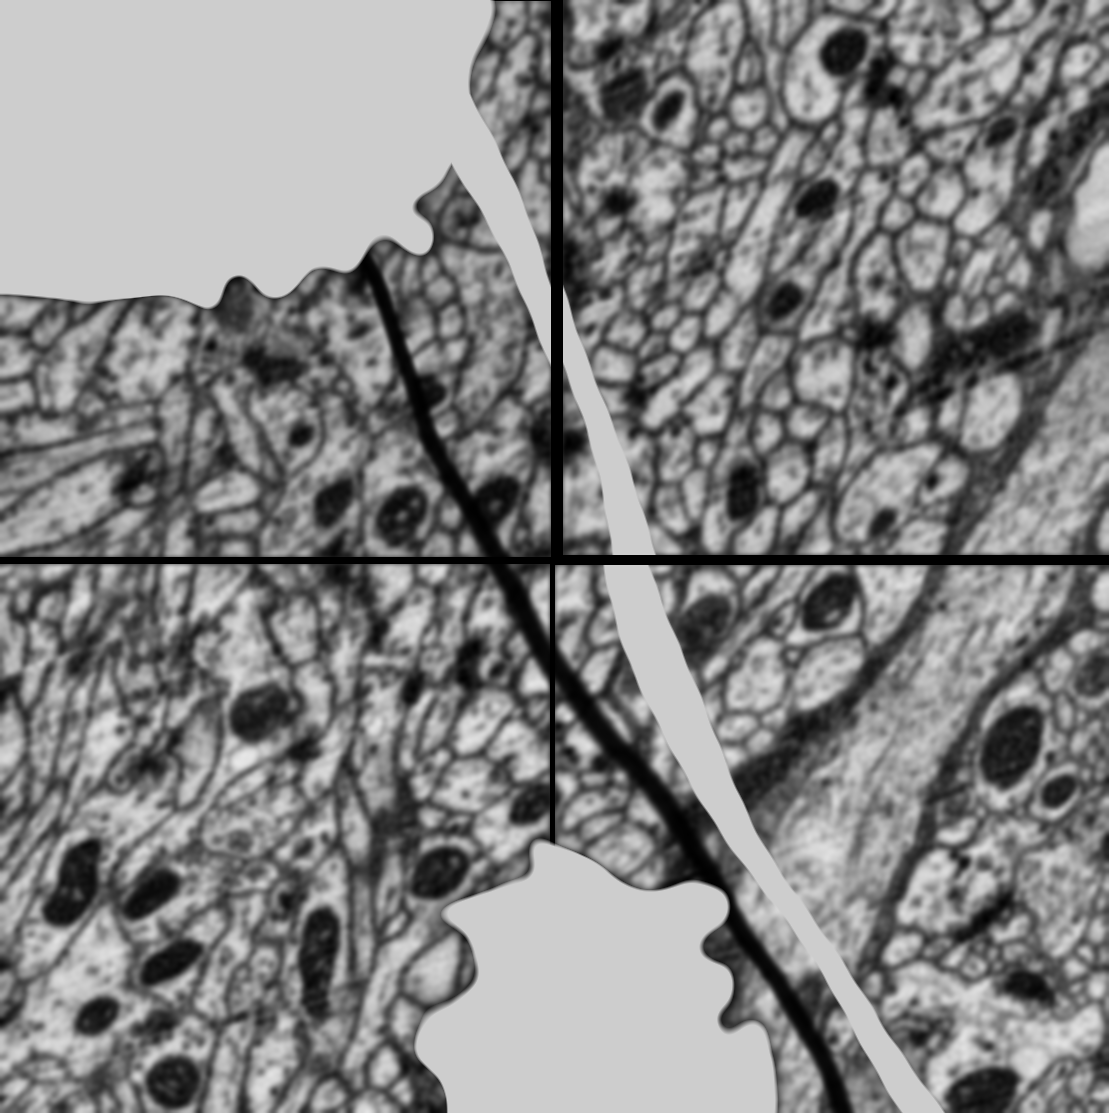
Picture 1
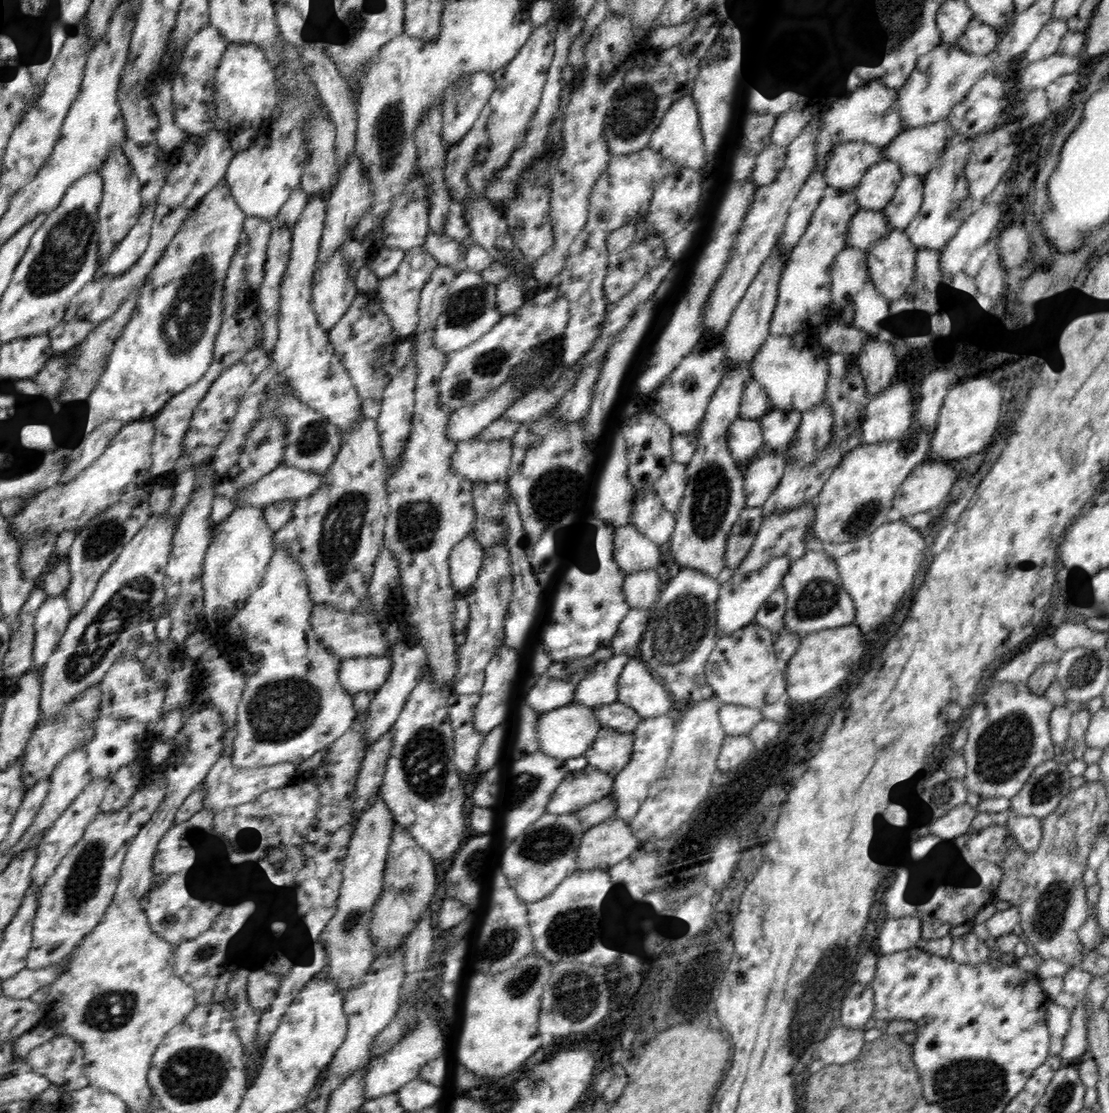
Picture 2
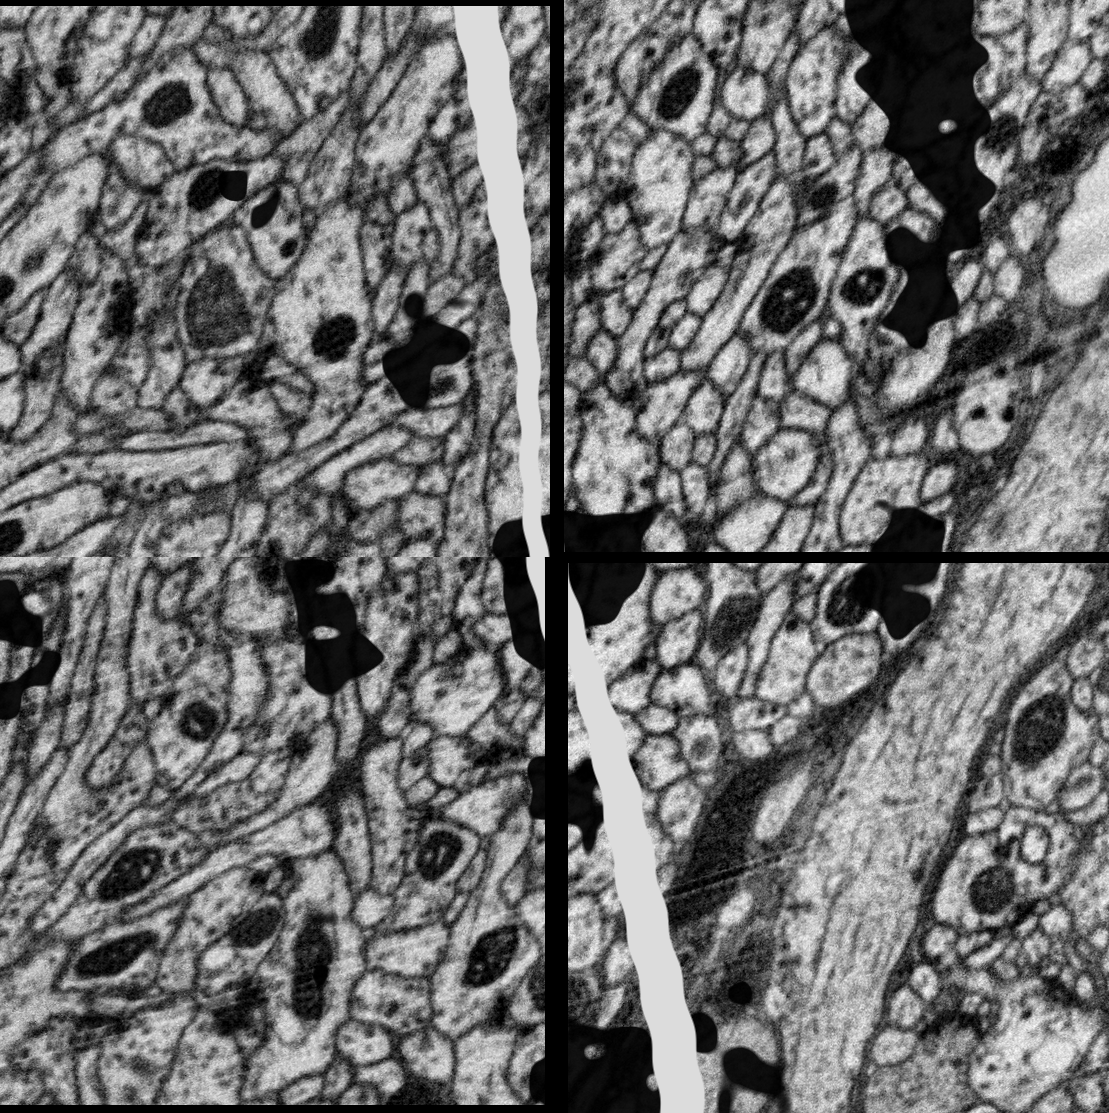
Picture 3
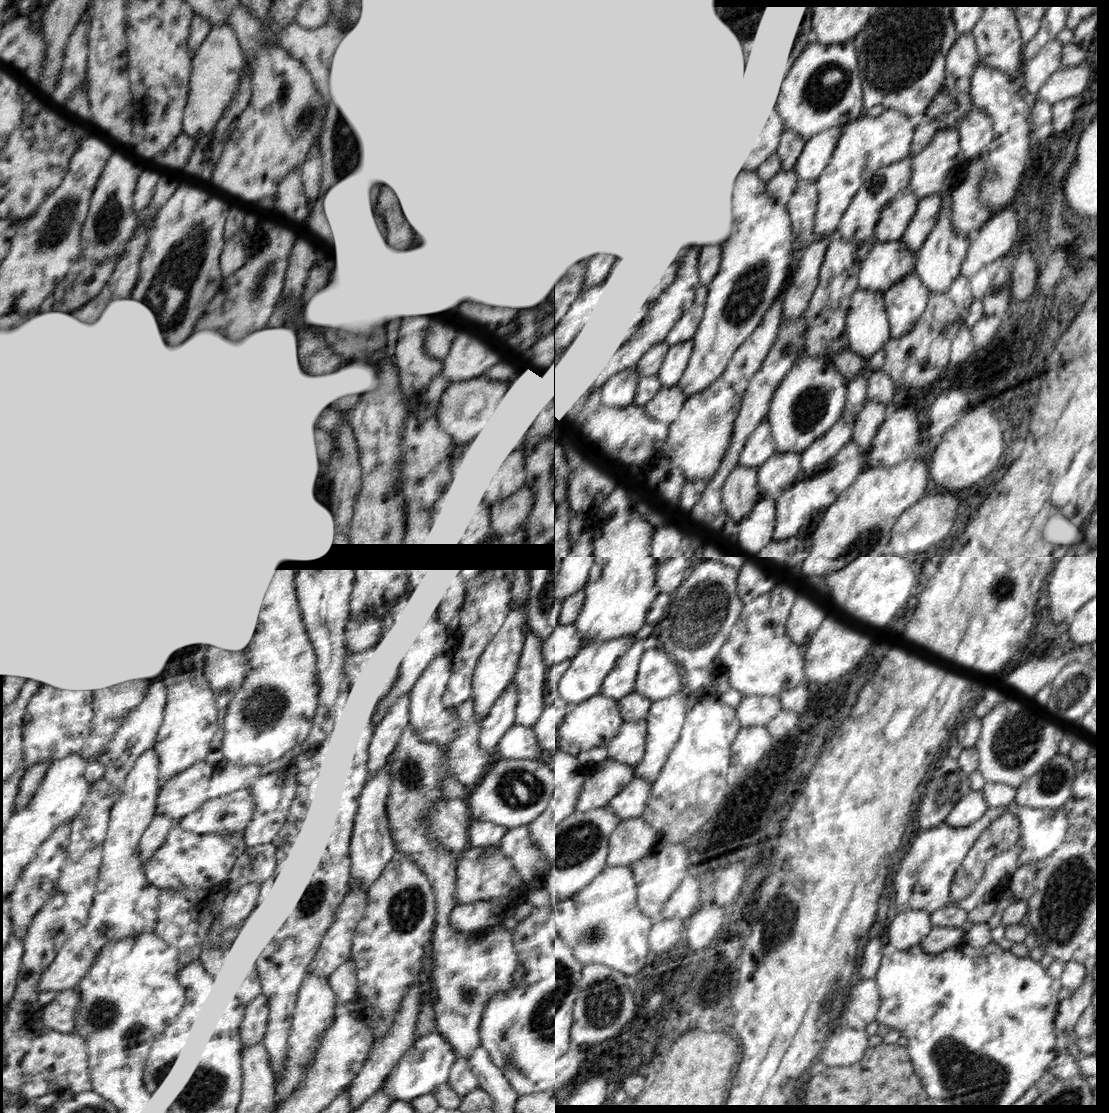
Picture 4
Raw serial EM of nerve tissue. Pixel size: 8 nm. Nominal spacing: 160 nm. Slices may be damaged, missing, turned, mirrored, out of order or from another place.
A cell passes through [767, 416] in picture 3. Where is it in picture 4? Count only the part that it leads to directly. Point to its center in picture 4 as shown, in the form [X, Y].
[741, 491]

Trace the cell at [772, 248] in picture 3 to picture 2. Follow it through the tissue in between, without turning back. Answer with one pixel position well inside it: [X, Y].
[756, 127]

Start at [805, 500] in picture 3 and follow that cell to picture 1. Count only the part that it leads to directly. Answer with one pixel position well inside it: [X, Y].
[831, 448]

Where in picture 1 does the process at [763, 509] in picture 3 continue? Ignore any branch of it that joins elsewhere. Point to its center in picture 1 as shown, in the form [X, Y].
[751, 546]

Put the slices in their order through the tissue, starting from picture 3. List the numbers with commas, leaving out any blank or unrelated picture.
3, 1, 2, 4

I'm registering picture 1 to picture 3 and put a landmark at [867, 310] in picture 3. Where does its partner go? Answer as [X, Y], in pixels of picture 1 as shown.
[866, 310]

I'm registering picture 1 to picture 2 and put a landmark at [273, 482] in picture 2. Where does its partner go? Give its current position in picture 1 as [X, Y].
[260, 479]

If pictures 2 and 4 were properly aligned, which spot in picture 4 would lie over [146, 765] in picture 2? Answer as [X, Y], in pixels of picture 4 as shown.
[131, 761]

